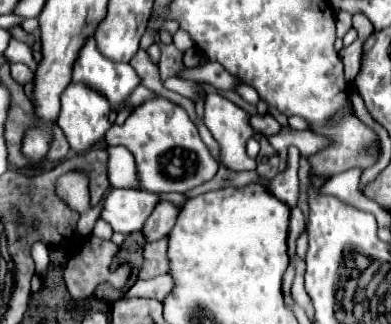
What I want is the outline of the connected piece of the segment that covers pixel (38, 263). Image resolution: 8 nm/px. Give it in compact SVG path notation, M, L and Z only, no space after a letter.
M37 241L33 247L31 247L31 256L35 262L35 271L39 277L43 277L47 273L47 267L49 267L49 250L48 246L41 241Z

